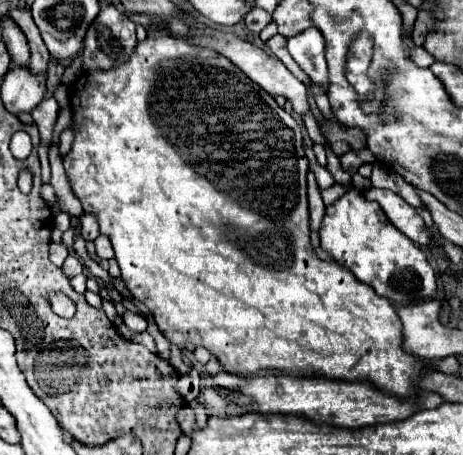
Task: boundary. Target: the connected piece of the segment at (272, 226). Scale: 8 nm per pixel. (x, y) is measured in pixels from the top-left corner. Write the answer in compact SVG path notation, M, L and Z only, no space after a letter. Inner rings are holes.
M171 34L151 36L137 44L135 54L129 62L107 70L107 72L83 72L71 86L71 108L73 108L73 130L75 140L71 152L63 158L65 172L73 184L75 196L81 200L85 212L97 214L101 234L109 236L115 258L121 268L121 278L137 302L143 302L155 316L155 322L169 344L185 348L187 344L207 348L233 376L249 378L261 370L277 370L293 378L325 376L331 380L347 382L371 382L385 394L393 394L401 400L411 398L417 390L419 380L431 372L431 362L411 356L403 350L403 324L393 304L375 294L375 290L339 266L337 262L325 262L315 256L309 242L309 206L307 206L307 170L309 162L303 150L303 136L299 124L277 106L263 88L255 86L231 60L199 48L185 38Z

